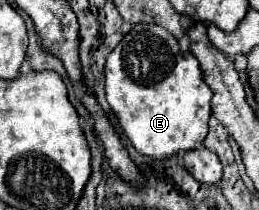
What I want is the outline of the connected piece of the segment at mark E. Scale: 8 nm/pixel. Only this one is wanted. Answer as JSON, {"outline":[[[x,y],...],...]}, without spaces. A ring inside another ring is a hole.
{"outline":[[[136,24],[120,44],[112,50],[112,54],[106,58],[106,100],[110,108],[114,110],[124,134],[132,142],[132,146],[152,158],[152,160],[164,160],[174,154],[188,152],[202,148],[204,138],[208,134],[208,118],[210,118],[210,98],[212,90],[204,82],[200,64],[194,54],[182,52],[178,46],[178,40],[170,36],[164,28],[156,24]]]}

